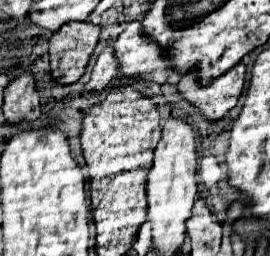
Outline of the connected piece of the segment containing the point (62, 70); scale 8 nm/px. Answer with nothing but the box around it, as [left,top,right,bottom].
[49,22,99,84]

